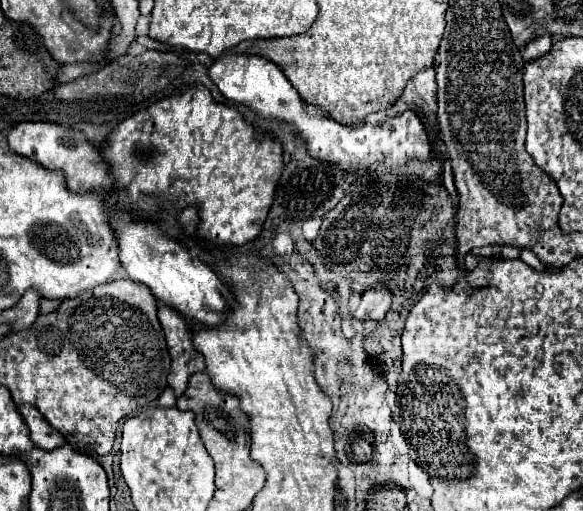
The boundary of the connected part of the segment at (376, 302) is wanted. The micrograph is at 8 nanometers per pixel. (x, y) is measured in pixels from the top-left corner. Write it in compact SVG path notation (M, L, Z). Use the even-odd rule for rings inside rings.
M378 281L362 293L362 301L360 307L354 311L354 317L364 321L382 321L390 309L390 303L392 303L392 291L388 289L388 283Z

